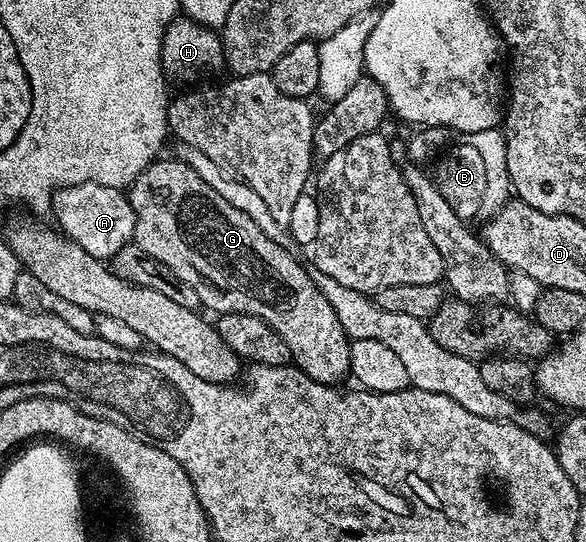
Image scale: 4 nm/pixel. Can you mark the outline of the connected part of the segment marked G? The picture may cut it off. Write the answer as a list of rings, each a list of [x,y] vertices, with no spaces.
[[[158,158],[148,164],[128,185],[127,195],[135,210],[135,234],[133,243],[143,250],[155,262],[167,266],[195,294],[199,294],[202,305],[210,308],[213,314],[223,312],[246,312],[258,316],[272,326],[287,342],[287,350],[291,350],[291,361],[307,378],[320,384],[340,385],[344,376],[350,375],[351,366],[350,339],[339,324],[331,302],[323,298],[316,279],[288,252],[285,244],[276,244],[263,230],[247,216],[222,198],[219,190],[211,190],[191,166],[187,166],[176,158]]]

